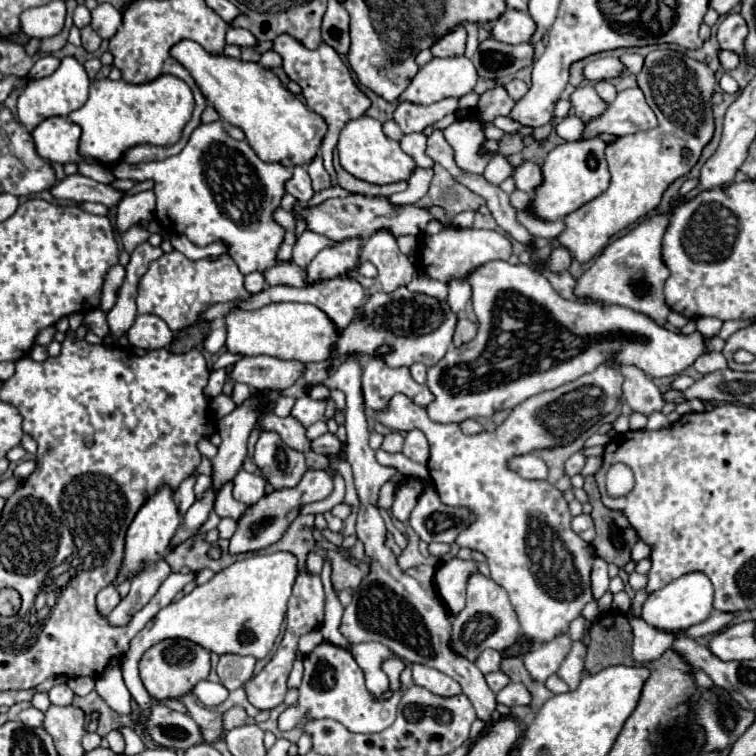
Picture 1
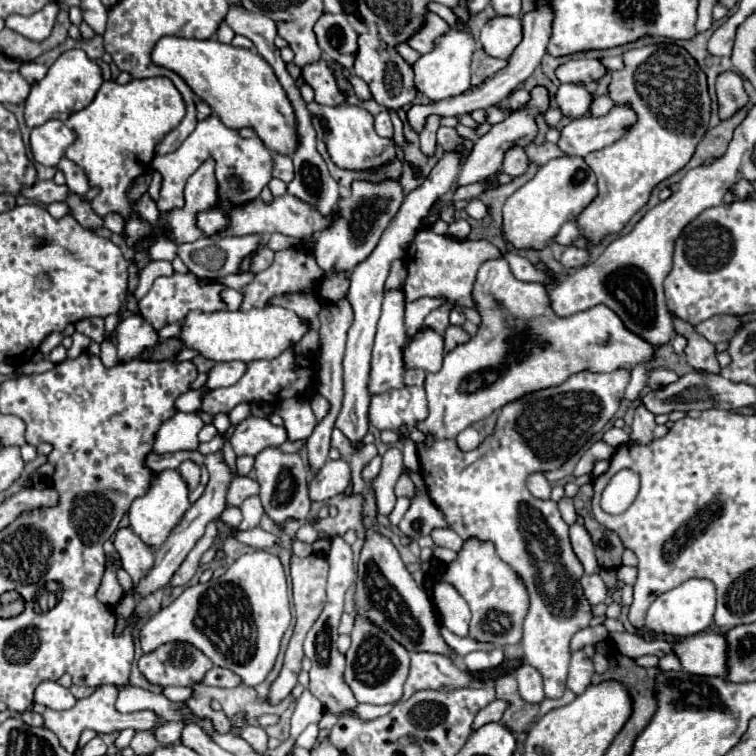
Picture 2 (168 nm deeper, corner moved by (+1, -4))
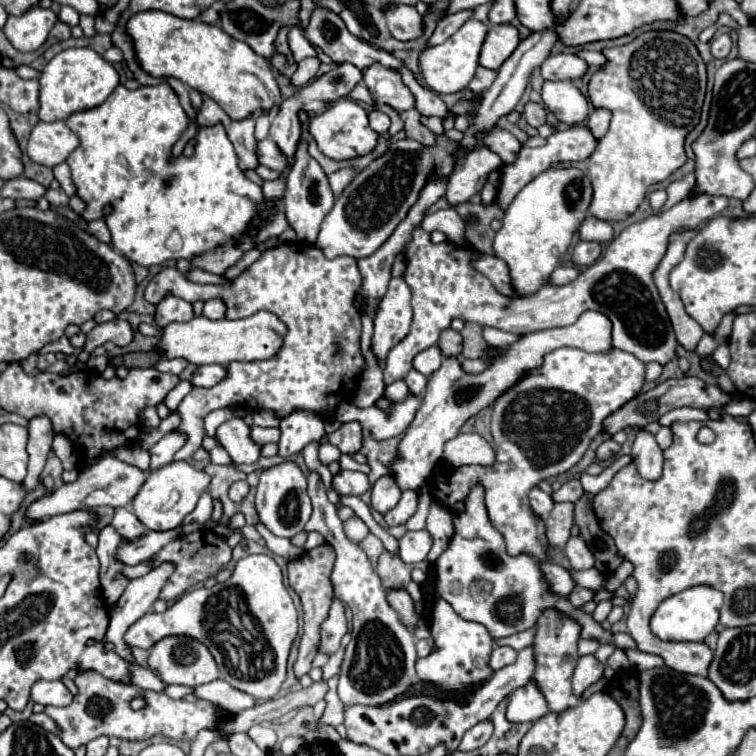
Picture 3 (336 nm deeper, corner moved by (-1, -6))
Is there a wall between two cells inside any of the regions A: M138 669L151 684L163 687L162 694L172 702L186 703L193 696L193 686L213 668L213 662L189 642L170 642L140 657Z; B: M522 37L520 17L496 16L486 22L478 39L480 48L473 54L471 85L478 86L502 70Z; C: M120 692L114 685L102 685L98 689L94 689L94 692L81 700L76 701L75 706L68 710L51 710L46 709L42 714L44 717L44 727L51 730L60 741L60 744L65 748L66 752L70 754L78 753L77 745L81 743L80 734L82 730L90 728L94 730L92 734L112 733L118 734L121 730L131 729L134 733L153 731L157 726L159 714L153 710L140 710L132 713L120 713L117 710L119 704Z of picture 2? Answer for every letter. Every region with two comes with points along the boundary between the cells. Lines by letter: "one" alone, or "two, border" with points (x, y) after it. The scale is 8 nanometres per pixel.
A: two, border (163, 687), (165, 685), (191, 687)
B: two, border (480, 48), (492, 57), (500, 57), (506, 60)
C: one

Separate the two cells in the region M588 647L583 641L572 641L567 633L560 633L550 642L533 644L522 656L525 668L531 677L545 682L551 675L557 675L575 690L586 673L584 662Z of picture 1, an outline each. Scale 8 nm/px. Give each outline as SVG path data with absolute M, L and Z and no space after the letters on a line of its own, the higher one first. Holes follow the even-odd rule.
M567 633L557 634L550 642L533 644L530 651L522 656L525 668L531 677L544 683L549 676L556 675L571 646L572 638Z
M572 641L572 646L567 657L563 659L561 667L558 668L556 675L569 685L570 690L575 690L586 673L584 662L588 647L583 641Z

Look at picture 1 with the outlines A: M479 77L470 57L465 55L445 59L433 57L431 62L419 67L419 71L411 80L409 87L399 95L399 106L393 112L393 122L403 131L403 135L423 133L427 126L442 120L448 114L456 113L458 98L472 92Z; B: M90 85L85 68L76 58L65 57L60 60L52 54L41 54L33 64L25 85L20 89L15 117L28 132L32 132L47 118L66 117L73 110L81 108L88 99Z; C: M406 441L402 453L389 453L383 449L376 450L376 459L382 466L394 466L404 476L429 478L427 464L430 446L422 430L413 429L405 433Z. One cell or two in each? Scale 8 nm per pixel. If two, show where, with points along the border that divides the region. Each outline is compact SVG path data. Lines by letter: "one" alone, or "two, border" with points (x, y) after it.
A: two, border (457, 99), (445, 98), (427, 105), (408, 101), (399, 103)
B: two, border (61, 60), (59, 65), (49, 75), (27, 79)
C: two, border (402, 452), (406, 457), (426, 468)

